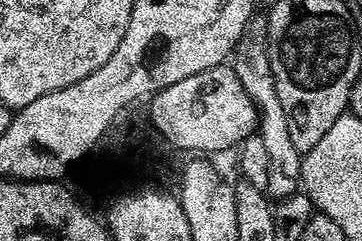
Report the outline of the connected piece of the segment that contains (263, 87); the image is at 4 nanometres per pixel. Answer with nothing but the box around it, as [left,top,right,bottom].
[230,16,302,200]

